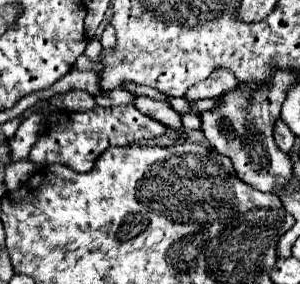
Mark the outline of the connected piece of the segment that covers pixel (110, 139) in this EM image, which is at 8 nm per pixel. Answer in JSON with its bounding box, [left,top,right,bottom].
[29,105,167,171]

